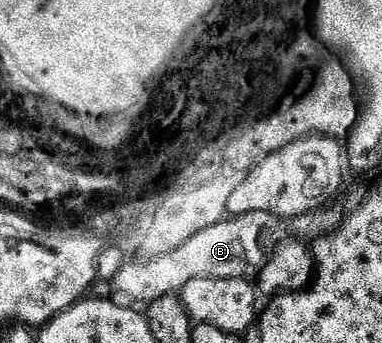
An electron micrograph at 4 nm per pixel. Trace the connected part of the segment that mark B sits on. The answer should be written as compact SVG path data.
M257 215L225 217L170 253L143 258L142 263L127 261L117 268L115 275L118 276L114 279L114 287L123 295L123 300L133 301L135 304L142 303L138 305L149 305L165 295L178 295L186 288L188 281L240 279L249 276L250 263L256 262L262 255L261 249L257 247L257 243L262 239L261 233L258 232L258 223L260 219Z

